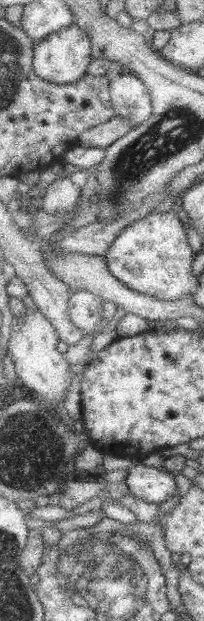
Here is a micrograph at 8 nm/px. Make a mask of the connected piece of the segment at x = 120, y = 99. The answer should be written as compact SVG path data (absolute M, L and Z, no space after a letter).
M123 71L118 78L111 81L112 103L116 106L116 116L129 118L132 121L133 130L152 117L154 107L150 87L139 79L134 73Z

